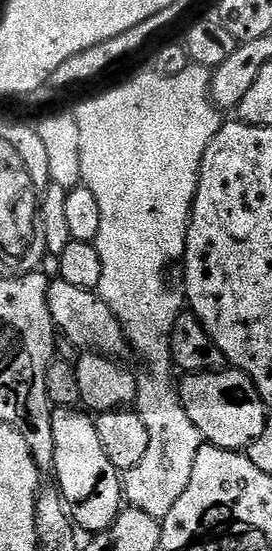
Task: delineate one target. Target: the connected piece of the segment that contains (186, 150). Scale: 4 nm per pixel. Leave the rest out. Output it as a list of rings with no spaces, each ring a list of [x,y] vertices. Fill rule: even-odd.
[[[193,64],[186,66],[184,72],[167,78],[147,72],[99,98],[80,103],[78,111],[74,110],[72,114],[80,130],[81,185],[87,186],[92,196],[96,196],[96,204],[100,204],[100,232],[93,240],[100,252],[102,269],[96,293],[108,308],[112,308],[126,333],[129,349],[147,358],[146,374],[137,375],[136,409],[140,420],[144,421],[144,428],[148,428],[148,452],[136,468],[125,471],[124,498],[133,509],[148,512],[148,516],[159,520],[166,518],[168,512],[172,512],[172,504],[184,496],[184,488],[188,488],[188,480],[192,480],[196,452],[200,452],[204,445],[196,424],[192,424],[188,412],[184,412],[176,382],[170,379],[170,337],[178,315],[183,313],[184,298],[181,293],[173,294],[166,287],[165,274],[166,269],[186,253],[186,233],[204,152],[224,124],[223,115],[210,96],[211,77],[207,67]]]

